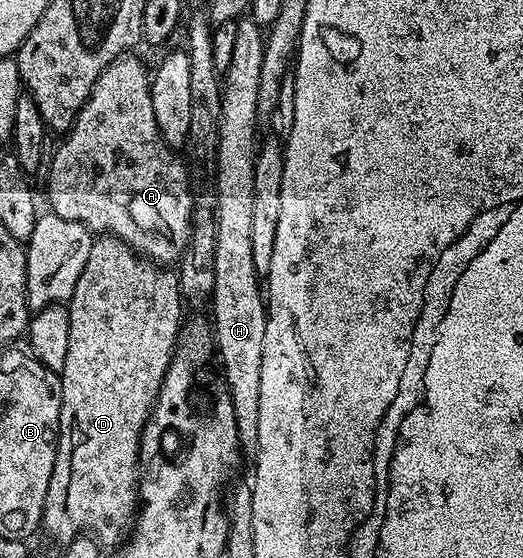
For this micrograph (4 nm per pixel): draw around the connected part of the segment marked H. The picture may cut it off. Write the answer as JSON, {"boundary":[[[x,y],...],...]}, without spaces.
{"boundary":[[[250,16],[240,17],[235,22],[235,31],[233,57],[229,59],[229,68],[221,78],[219,140],[214,149],[216,255],[213,256],[214,281],[209,305],[217,362],[219,358],[223,365],[223,382],[227,385],[225,394],[233,404],[239,444],[244,451],[254,452],[259,448],[257,411],[261,405],[261,344],[265,344],[267,308],[260,277],[253,268],[250,226],[253,216],[253,168],[257,153],[255,125],[261,122],[257,112],[257,91],[261,89],[265,34],[259,23]]]}

